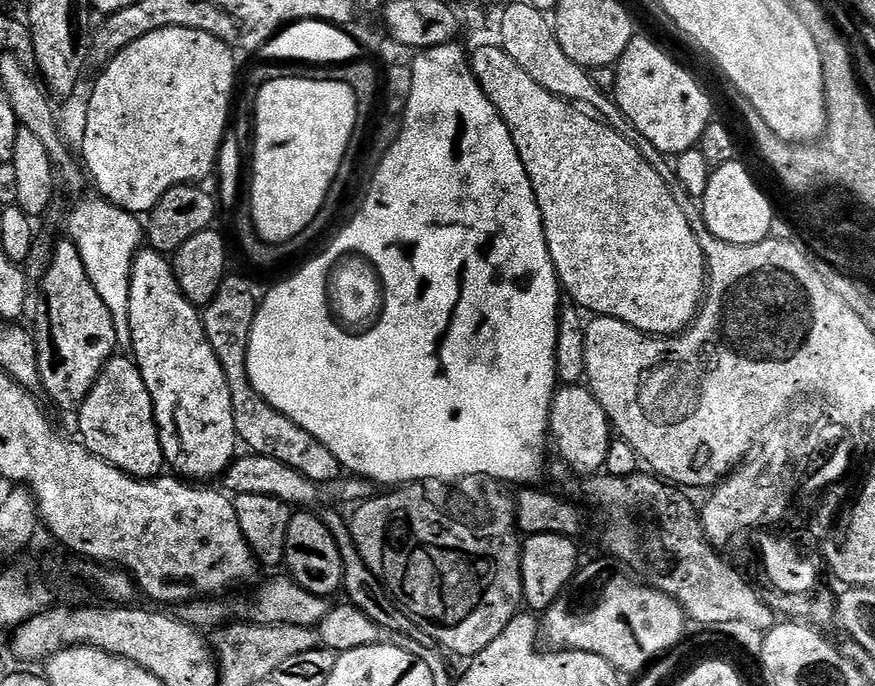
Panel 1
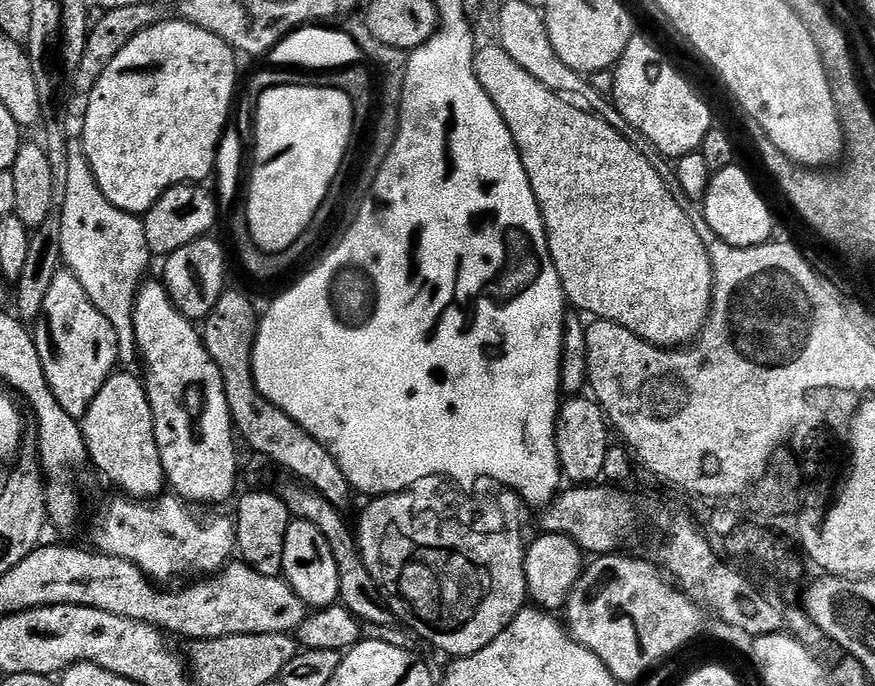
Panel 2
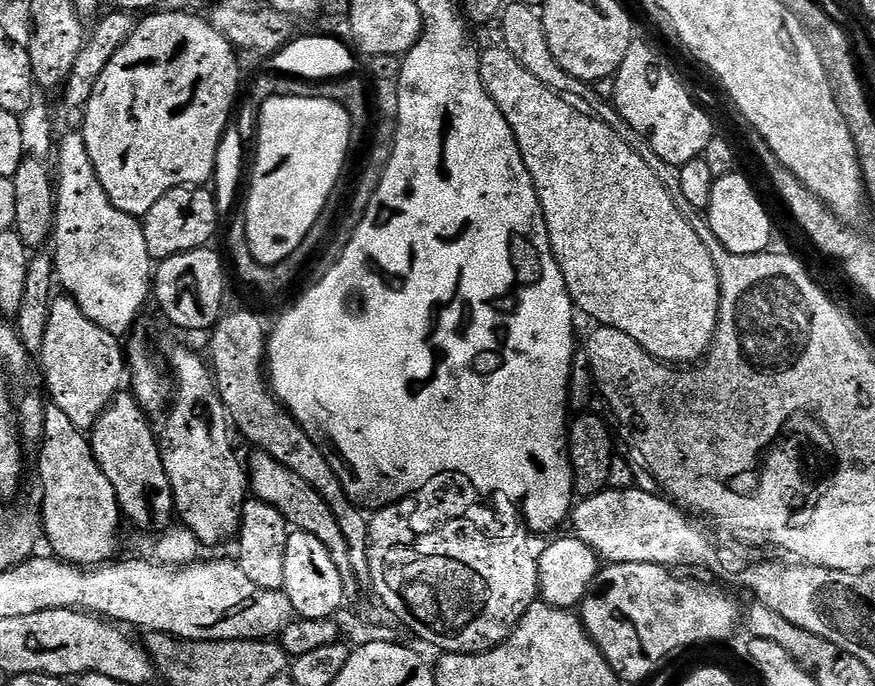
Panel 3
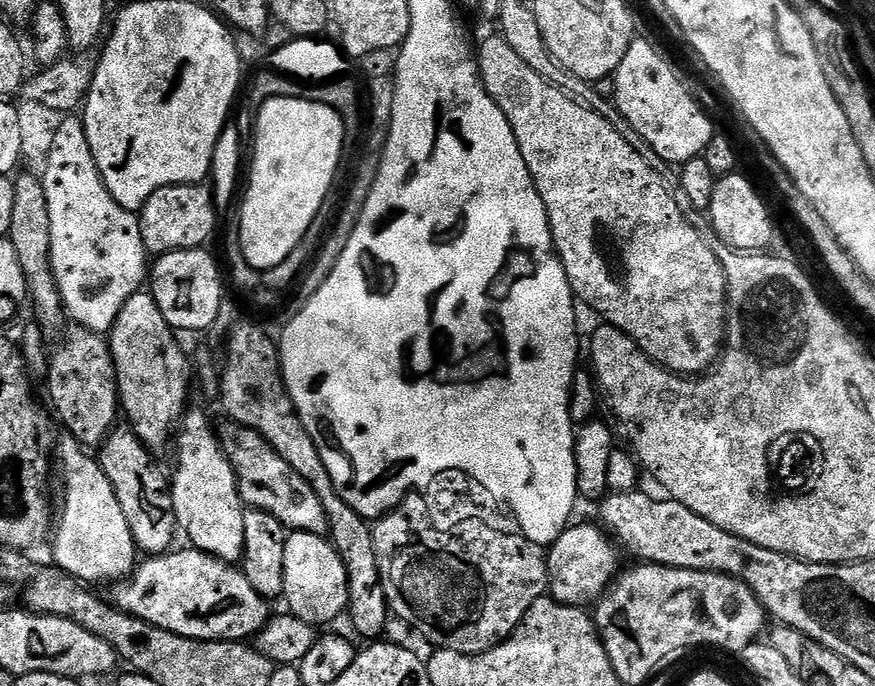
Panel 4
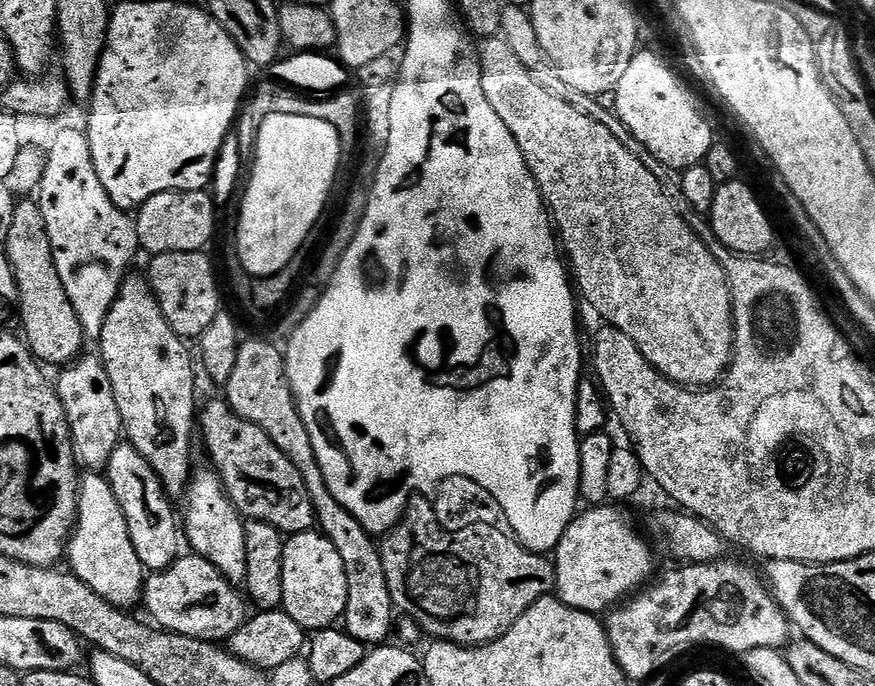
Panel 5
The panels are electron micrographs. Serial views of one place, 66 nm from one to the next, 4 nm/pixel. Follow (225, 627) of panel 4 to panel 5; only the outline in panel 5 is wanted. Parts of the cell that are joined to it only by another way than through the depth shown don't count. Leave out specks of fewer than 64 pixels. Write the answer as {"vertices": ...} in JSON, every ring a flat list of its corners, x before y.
{"vertices":[[195,554,181,555,165,572,151,573,144,581,142,608,152,615,151,623,179,636,227,641,248,619,250,608,247,607,241,589,221,575,214,565]]}

